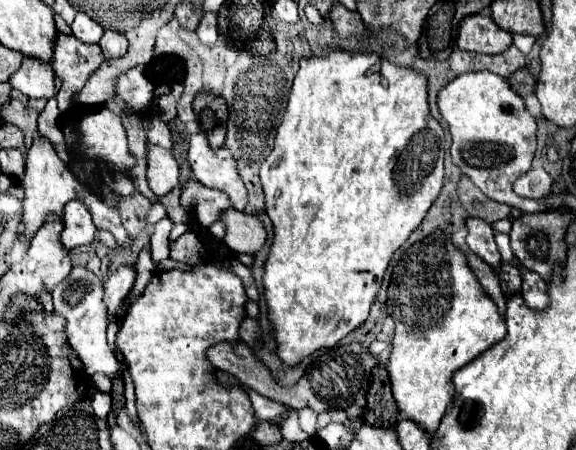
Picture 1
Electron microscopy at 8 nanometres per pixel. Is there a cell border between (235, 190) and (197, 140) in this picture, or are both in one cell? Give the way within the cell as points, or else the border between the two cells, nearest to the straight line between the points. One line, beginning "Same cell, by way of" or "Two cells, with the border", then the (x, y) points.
Same cell, by way of (215, 168)

